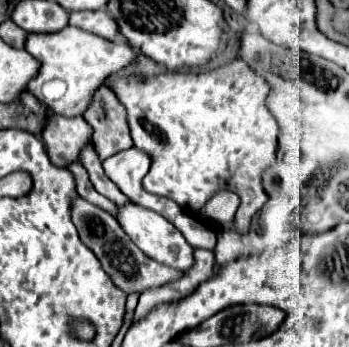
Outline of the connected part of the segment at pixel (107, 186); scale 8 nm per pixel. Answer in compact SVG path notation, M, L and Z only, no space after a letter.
M84 147L82 151L82 165L88 169L88 175L90 175L90 181L94 183L94 187L104 195L108 197L110 201L114 201L116 205L128 205L130 199L108 179L108 175L104 173L104 167L102 167L102 161L98 159L94 147Z

